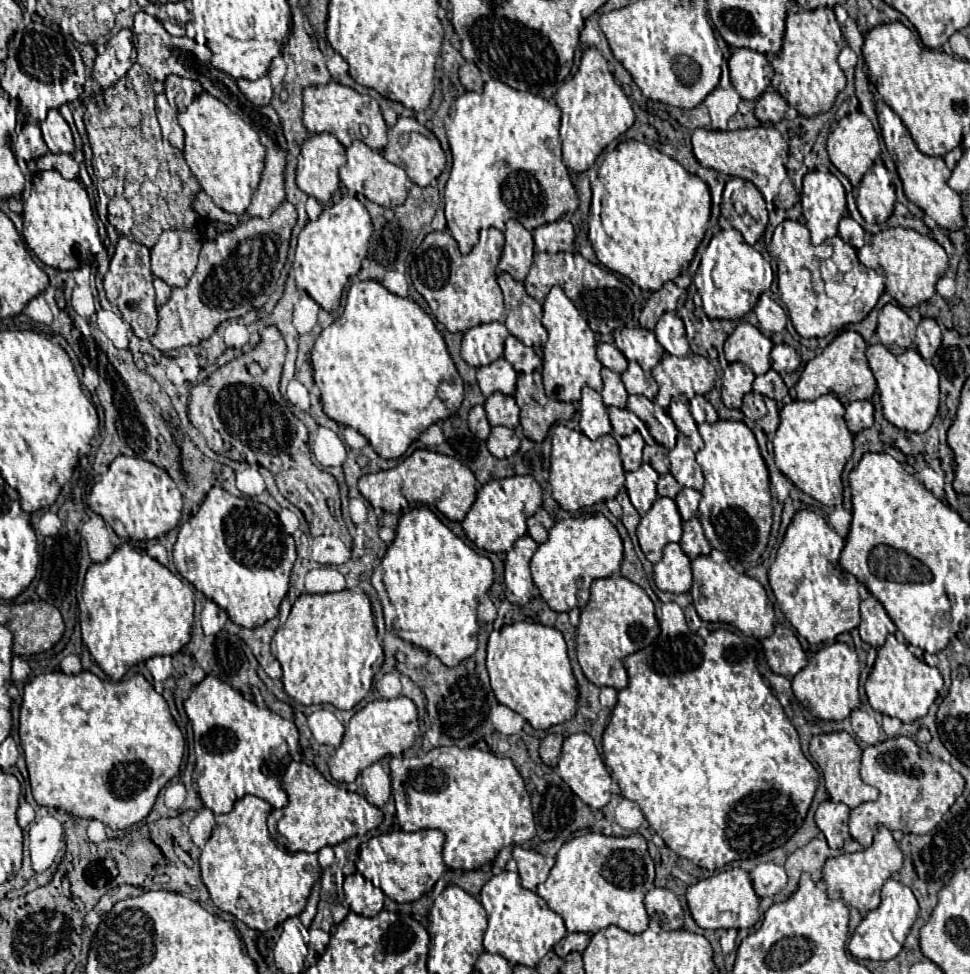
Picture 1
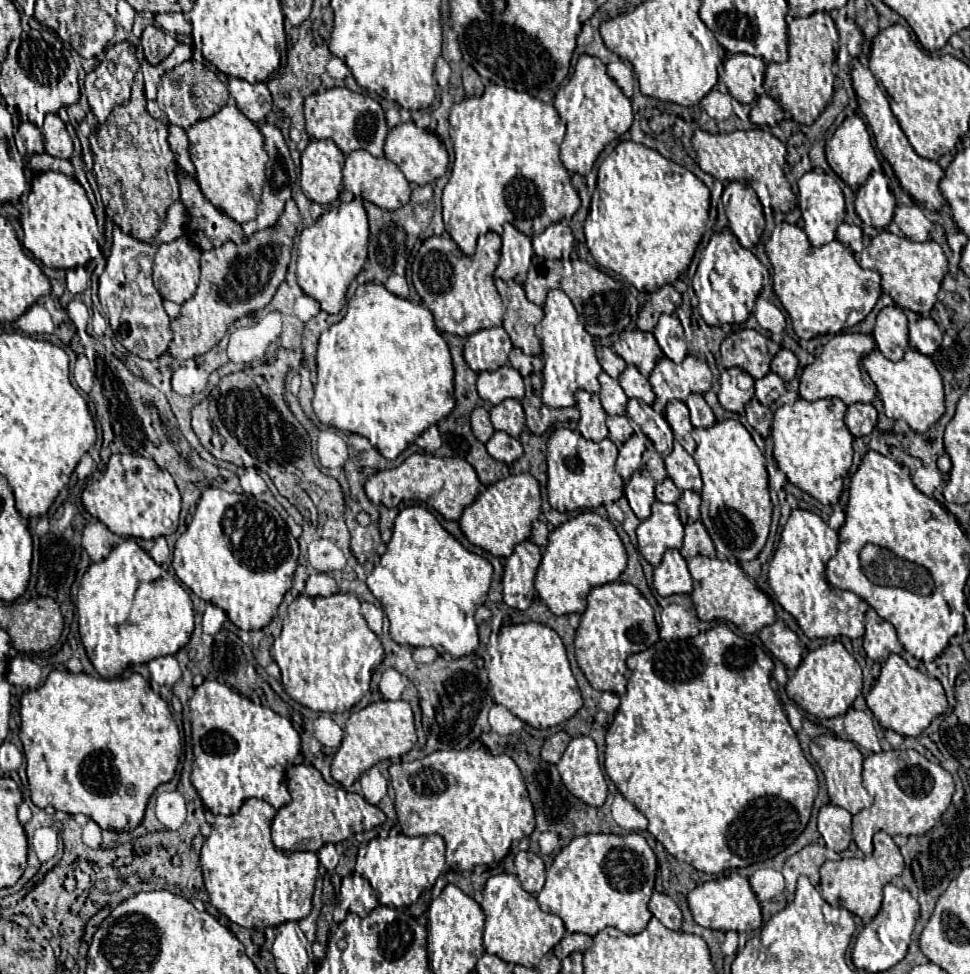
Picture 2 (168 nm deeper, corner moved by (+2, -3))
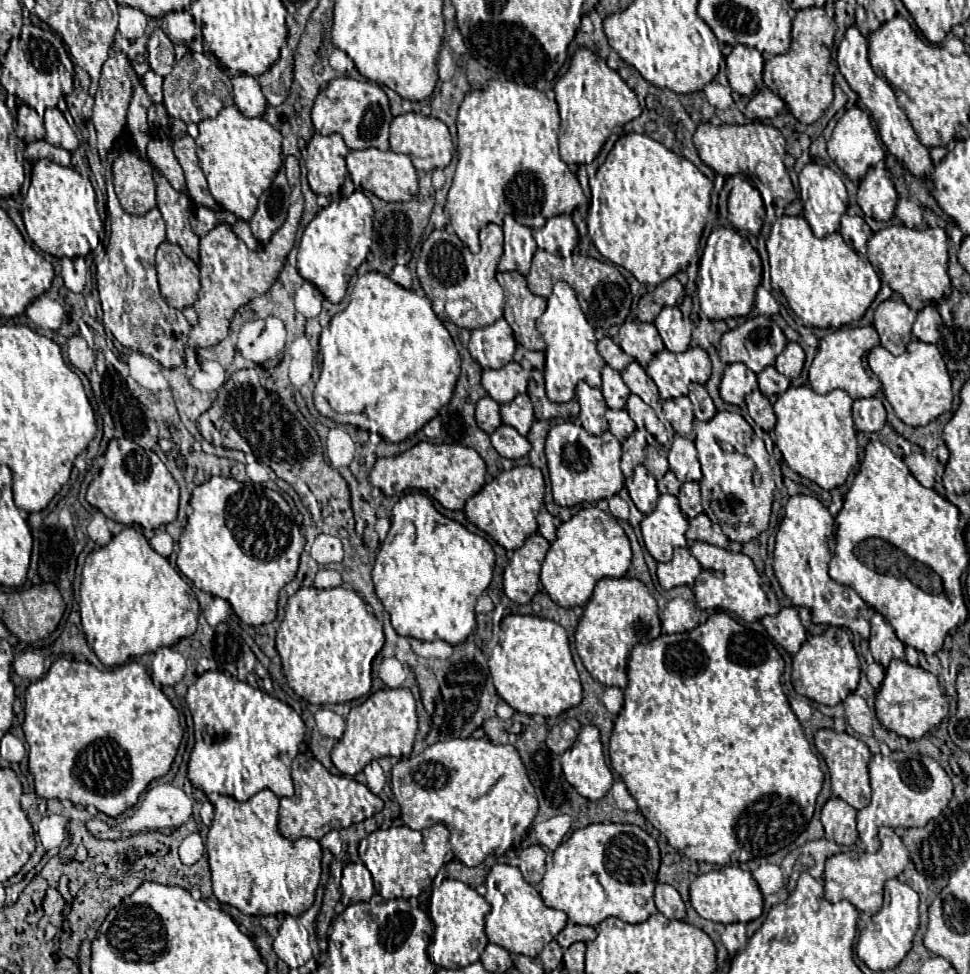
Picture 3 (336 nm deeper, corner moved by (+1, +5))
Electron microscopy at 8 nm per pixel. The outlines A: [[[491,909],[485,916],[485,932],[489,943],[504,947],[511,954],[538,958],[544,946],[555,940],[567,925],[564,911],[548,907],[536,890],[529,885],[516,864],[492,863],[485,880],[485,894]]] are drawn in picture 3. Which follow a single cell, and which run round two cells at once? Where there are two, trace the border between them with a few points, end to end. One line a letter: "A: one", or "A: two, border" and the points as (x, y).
A: one

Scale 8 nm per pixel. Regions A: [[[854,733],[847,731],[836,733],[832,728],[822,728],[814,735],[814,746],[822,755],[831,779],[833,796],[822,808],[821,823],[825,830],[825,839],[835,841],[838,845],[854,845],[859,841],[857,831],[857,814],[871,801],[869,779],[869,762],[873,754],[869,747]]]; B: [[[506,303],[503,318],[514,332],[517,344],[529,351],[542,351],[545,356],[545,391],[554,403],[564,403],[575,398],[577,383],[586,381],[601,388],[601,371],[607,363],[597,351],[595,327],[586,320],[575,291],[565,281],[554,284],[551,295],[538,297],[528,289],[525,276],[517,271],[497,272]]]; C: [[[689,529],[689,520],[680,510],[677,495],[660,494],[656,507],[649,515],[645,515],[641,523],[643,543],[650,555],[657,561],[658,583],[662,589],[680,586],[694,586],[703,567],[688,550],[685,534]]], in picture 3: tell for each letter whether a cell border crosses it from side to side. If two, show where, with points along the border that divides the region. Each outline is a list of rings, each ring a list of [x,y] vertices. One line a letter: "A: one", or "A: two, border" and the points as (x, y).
A: two, border (833, 796), (835, 795), (845, 800), (857, 810)
B: two, border (547, 298), (545, 308), (535, 321), (535, 328), (545, 345), (544, 351)
C: two, border (686, 548), (677, 548), (669, 560), (657, 563)

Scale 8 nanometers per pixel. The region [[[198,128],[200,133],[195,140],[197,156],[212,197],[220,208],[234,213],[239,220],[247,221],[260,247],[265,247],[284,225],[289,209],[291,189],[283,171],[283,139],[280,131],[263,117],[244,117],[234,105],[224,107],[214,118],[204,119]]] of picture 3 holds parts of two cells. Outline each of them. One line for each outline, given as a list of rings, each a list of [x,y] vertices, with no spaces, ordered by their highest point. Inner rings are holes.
[[[234,105],[224,107],[214,118],[204,119],[198,128],[200,133],[195,140],[197,156],[212,197],[220,208],[234,213],[239,220],[249,221],[257,209],[259,197],[271,187],[276,174],[283,168],[283,139],[280,131],[263,117],[244,117]]]
[[[280,168],[271,187],[259,197],[254,215],[247,221],[260,247],[265,247],[286,221],[291,190],[286,179]]]

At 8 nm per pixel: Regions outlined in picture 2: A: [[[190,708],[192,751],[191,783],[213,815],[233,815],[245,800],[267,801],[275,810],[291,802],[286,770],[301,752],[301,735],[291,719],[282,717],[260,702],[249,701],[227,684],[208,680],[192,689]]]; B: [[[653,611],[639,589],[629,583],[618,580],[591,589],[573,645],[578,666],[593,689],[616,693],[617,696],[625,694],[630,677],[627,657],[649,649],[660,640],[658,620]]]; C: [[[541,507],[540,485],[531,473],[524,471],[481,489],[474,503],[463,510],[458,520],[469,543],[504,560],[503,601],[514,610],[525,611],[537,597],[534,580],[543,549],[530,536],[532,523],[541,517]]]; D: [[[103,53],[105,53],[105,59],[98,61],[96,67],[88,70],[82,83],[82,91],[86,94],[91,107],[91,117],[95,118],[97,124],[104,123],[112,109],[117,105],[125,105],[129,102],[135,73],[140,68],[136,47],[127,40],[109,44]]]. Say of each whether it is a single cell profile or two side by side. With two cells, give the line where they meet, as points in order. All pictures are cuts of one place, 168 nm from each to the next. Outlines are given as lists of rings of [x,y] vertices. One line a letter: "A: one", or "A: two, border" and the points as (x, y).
A: one
B: one
C: two, border (530, 538), (520, 541), (504, 560)
D: one

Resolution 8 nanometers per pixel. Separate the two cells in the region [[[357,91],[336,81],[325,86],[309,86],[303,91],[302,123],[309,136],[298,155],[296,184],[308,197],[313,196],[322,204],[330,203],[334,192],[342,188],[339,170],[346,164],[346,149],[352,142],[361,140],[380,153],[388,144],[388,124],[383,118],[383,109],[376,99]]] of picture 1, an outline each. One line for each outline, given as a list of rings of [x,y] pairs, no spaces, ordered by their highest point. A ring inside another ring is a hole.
[[[331,81],[325,86],[309,86],[303,91],[302,102],[303,124],[309,134],[333,134],[345,149],[355,140],[361,140],[371,148],[380,152],[388,144],[388,124],[383,118],[382,111],[376,99],[365,94],[359,94],[358,89],[353,90],[336,81]]]
[[[322,132],[322,134],[309,134],[305,143],[301,145],[300,152],[296,166],[297,186],[308,197],[313,196],[322,204],[330,203],[334,192],[342,188],[339,170],[346,164],[346,149],[333,134]]]

